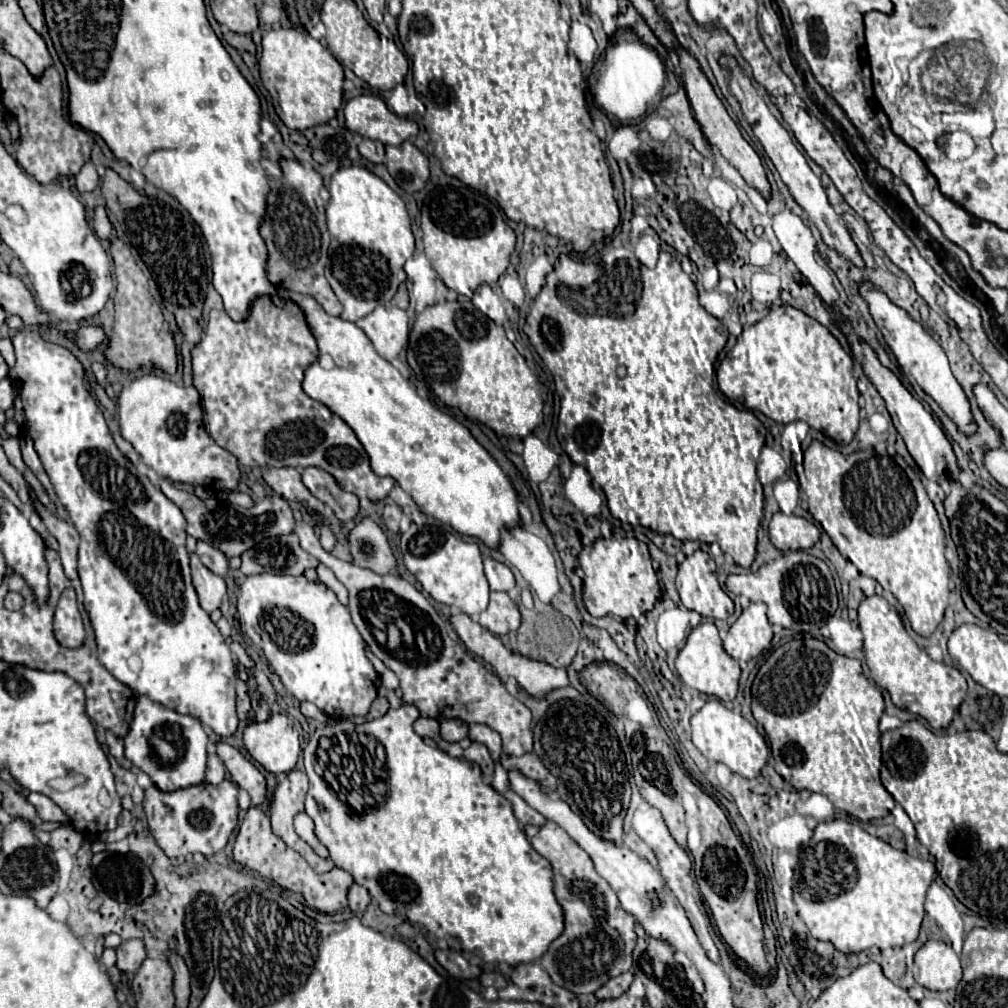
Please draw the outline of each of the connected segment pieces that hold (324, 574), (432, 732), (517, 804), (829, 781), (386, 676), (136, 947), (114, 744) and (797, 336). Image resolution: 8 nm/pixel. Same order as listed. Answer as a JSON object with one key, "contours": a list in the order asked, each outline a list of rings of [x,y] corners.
{"contours":[[[[318,565],[318,579],[322,581],[322,583],[326,583],[332,591],[336,591],[336,595],[338,595],[338,599],[344,603],[344,605],[348,605],[348,593],[346,593],[346,589],[344,589],[344,585],[332,575],[332,571],[326,567],[326,565]]],[[[418,717],[416,723],[414,723],[414,731],[416,731],[420,737],[432,737],[432,739],[436,739],[438,747],[443,751],[447,749],[448,743],[443,741],[439,736],[438,721],[428,719],[428,717]]],[[[510,789],[504,793],[504,797],[512,803],[514,817],[516,817],[522,825],[526,825],[526,823],[532,823],[532,825],[536,825],[536,827],[544,825],[544,821],[546,821],[546,819],[544,819],[538,811],[534,811],[532,807],[528,807],[524,801],[512,801],[512,791],[510,791]]],[[[808,633],[796,635],[794,641],[780,645],[770,653],[752,683],[752,713],[764,727],[770,741],[776,771],[798,791],[826,795],[834,807],[862,821],[886,817],[894,809],[894,797],[880,783],[880,731],[878,721],[884,713],[882,691],[870,683],[858,659],[834,653],[824,641]]],[[[368,649],[368,657],[370,657],[370,661],[372,661],[372,665],[374,665],[374,669],[376,669],[376,673],[378,673],[380,681],[382,681],[382,685],[384,685],[386,689],[390,689],[390,691],[398,689],[398,677],[396,677],[380,659],[376,659],[376,657],[370,653],[370,649]]],[[[128,939],[116,947],[116,955],[118,955],[116,967],[120,971],[136,973],[140,963],[146,959],[146,949],[144,949],[144,943],[140,939]]],[[[106,731],[106,745],[108,745],[110,753],[116,757],[116,761],[118,761],[122,767],[126,767],[126,769],[132,767],[132,763],[124,757],[124,751],[122,751],[122,739],[118,739],[116,735],[112,735],[110,731]]],[[[790,305],[770,309],[762,321],[744,329],[716,377],[730,401],[758,409],[778,424],[806,421],[836,443],[850,443],[858,431],[860,393],[852,375],[852,357],[824,325]]]]}

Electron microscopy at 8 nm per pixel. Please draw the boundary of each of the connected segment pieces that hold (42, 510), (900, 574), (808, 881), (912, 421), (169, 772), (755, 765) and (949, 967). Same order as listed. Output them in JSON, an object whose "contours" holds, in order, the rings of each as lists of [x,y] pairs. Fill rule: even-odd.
{"contours":[[[[30,489],[30,499],[36,507],[36,513],[42,517],[44,525],[48,527],[48,531],[58,539],[60,543],[60,559],[62,559],[62,565],[64,565],[64,573],[74,579],[78,577],[78,571],[76,571],[76,557],[78,557],[78,543],[80,543],[80,535],[76,531],[76,527],[68,521],[62,521],[56,513],[52,513],[48,507],[40,505],[38,499],[34,497],[32,489]]],[[[812,441],[804,451],[803,468],[796,474],[801,490],[806,493],[810,515],[862,575],[876,579],[884,589],[894,593],[898,603],[904,607],[912,629],[922,637],[930,637],[940,625],[948,605],[950,565],[944,557],[946,541],[940,517],[926,495],[920,475],[900,455],[890,457],[888,453],[876,453],[874,449],[842,455],[820,441]],[[840,535],[844,535],[846,541],[840,541]]],[[[832,819],[814,829],[806,847],[806,859],[802,861],[800,879],[794,885],[794,903],[798,905],[798,915],[808,931],[820,941],[830,941],[842,953],[860,953],[870,947],[902,947],[918,939],[920,923],[924,919],[926,891],[936,875],[934,863],[898,851],[882,839],[868,835],[858,825]]],[[[856,341],[852,345],[852,351],[854,353],[862,353],[864,355],[864,361],[862,361],[862,367],[864,367],[864,373],[868,375],[868,379],[874,383],[874,387],[878,389],[878,393],[882,395],[882,399],[886,401],[886,407],[888,407],[888,413],[894,421],[894,427],[898,429],[898,433],[902,435],[912,459],[918,463],[918,467],[922,469],[922,473],[930,479],[930,481],[936,481],[938,485],[948,485],[950,481],[958,481],[960,477],[960,467],[958,467],[958,461],[956,461],[956,455],[952,451],[952,445],[950,441],[946,439],[944,431],[940,425],[934,423],[932,415],[922,407],[922,403],[918,399],[914,399],[910,395],[910,391],[900,383],[900,379],[888,371],[886,367],[880,365],[876,353],[862,341]]],[[[146,695],[138,697],[134,719],[124,737],[124,751],[126,757],[138,769],[142,769],[156,787],[160,787],[162,791],[174,791],[176,787],[202,783],[206,769],[206,745],[208,735],[204,733],[198,719],[176,713]]],[[[710,699],[706,705],[692,715],[692,743],[698,747],[698,751],[710,759],[728,765],[736,775],[744,779],[756,779],[762,771],[762,767],[768,763],[770,749],[766,745],[766,739],[758,733],[758,729],[746,721],[740,713],[734,713],[726,709],[720,701]]],[[[926,941],[914,957],[914,979],[932,991],[956,989],[962,981],[960,957],[942,941]]]]}

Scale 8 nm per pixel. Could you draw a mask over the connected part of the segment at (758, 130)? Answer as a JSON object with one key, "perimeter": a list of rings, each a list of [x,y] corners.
{"perimeter":[[[720,55],[718,63],[728,71],[728,87],[730,87],[730,93],[738,99],[738,103],[740,103],[740,107],[742,107],[742,113],[744,113],[748,125],[752,127],[756,139],[762,143],[766,155],[772,159],[776,171],[780,173],[780,179],[786,183],[786,187],[790,189],[790,193],[792,193],[792,197],[796,199],[796,203],[806,211],[808,221],[818,227],[818,231],[820,231],[820,235],[822,235],[822,241],[824,241],[832,251],[840,253],[846,261],[850,261],[850,263],[856,265],[858,269],[864,269],[864,259],[862,259],[856,243],[852,241],[852,237],[850,237],[850,233],[848,233],[848,229],[846,229],[844,219],[842,219],[842,217],[832,209],[832,205],[828,203],[828,197],[826,197],[826,191],[824,191],[820,179],[812,173],[812,169],[808,167],[804,155],[794,147],[788,131],[774,119],[774,115],[772,115],[770,109],[766,107],[764,99],[758,95],[758,91],[756,91],[754,85],[750,83],[744,67],[740,67],[738,61],[736,61],[732,55]]]}

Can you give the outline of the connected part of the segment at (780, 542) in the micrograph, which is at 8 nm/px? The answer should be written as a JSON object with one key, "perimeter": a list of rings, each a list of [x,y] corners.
{"perimeter":[[[774,513],[768,533],[770,533],[770,541],[780,551],[810,549],[820,539],[820,531],[816,529],[814,523],[784,513]]]}

